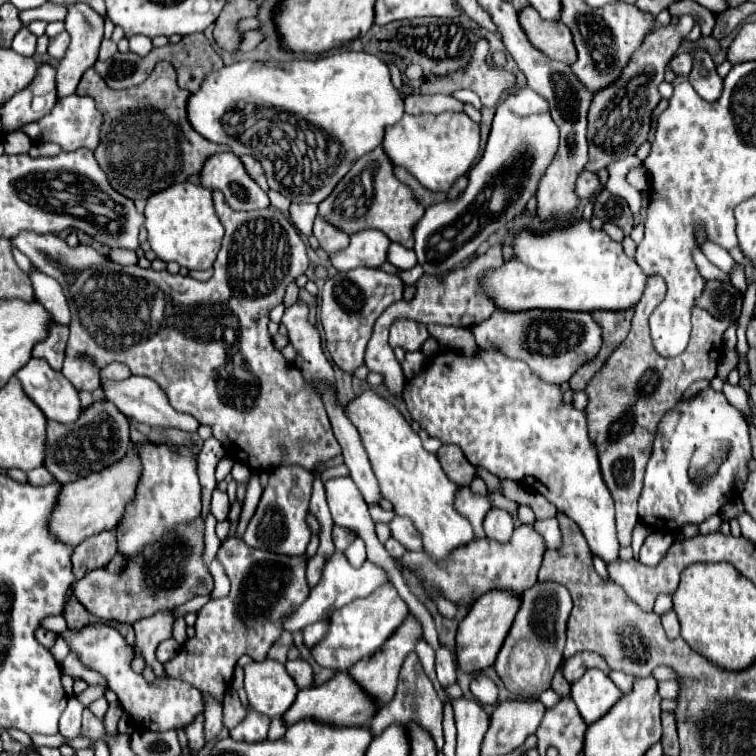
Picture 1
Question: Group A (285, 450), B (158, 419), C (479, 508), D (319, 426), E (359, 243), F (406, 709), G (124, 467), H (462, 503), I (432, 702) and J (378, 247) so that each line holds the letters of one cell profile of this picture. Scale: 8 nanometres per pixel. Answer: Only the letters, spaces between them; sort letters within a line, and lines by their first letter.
A D
B
C H
E J
F I
G

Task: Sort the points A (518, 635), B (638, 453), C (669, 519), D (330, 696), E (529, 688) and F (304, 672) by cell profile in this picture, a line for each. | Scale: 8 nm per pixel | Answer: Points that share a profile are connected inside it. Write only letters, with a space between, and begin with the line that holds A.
A E
B
C
D
F

